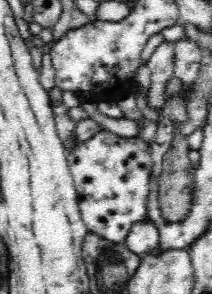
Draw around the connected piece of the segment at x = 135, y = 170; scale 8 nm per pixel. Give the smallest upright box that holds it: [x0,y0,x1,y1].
[67,129,154,247]

